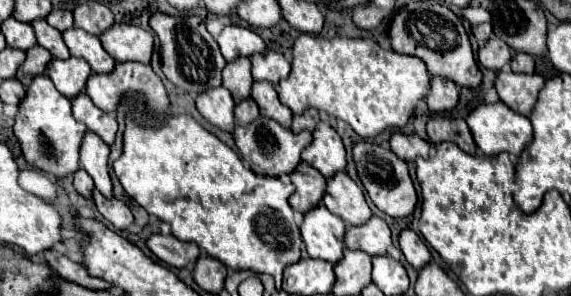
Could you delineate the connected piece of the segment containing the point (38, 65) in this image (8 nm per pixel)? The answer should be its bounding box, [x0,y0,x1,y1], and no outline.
[17,46,53,86]

